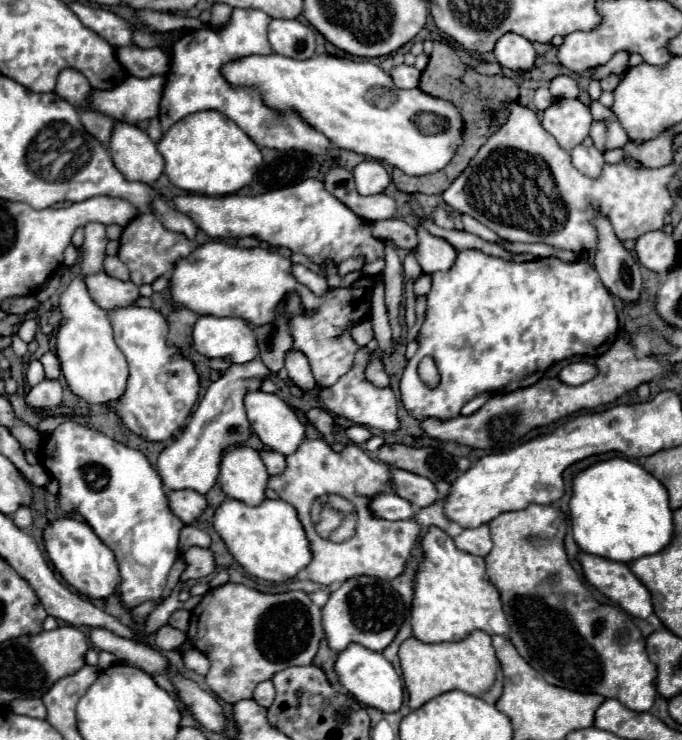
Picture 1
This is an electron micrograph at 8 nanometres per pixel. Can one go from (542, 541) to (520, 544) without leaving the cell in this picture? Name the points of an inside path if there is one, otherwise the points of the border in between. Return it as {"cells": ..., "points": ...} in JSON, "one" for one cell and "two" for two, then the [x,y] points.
{"cells":"one","points":[[531,542]]}

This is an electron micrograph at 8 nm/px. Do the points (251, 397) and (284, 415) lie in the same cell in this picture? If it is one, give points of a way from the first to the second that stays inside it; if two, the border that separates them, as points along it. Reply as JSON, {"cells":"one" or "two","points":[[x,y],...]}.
{"cells":"one","points":[[268,401]]}

